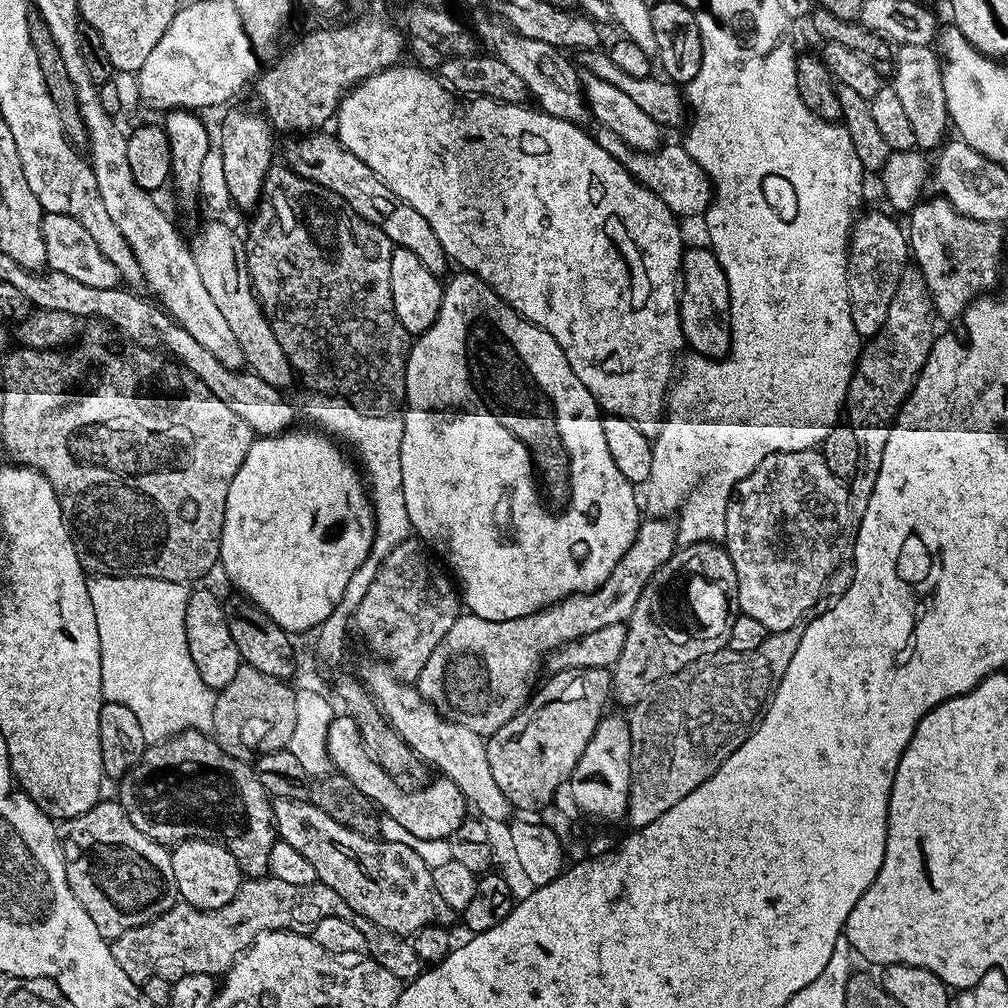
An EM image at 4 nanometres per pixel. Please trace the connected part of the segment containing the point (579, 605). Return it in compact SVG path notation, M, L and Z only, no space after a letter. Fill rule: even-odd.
M644 518L640 521L640 529L630 550L626 550L624 557L614 566L610 578L606 578L606 582L596 591L567 596L565 600L559 600L549 608L513 620L487 620L471 614L461 614L454 626L446 630L446 638L442 638L438 646L434 646L434 654L426 658L426 666L422 666L418 681L422 698L426 698L434 706L434 710L450 722L466 726L466 730L474 730L474 734L485 738L492 736L528 703L528 683L535 678L536 671L542 668L546 657L560 645L569 644L570 641L585 636L587 632L602 630L602 626L625 623L634 606L638 606L638 597L642 595L646 582L650 582L652 575L675 554L677 547L676 525L671 519Z

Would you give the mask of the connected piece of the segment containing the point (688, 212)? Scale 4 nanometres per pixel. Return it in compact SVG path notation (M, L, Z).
M597 127L595 131L594 139L598 142L598 146L602 146L602 150L606 150L606 154L613 156L639 184L649 188L658 198L662 198L662 202L666 202L668 209L677 218L685 218L684 216L700 218L707 212L708 205L712 202L714 185L702 170L702 166L698 166L698 162L694 162L694 158L690 158L683 143L665 143L655 152L639 152L626 142L622 142L622 138L618 138L618 134L614 134L614 130Z

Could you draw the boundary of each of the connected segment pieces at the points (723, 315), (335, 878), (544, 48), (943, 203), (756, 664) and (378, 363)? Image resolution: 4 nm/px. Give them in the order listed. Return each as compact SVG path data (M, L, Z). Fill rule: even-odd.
M689 247L682 261L682 291L680 292L680 325L684 343L697 356L723 360L732 349L732 319L730 318L730 286L726 274L712 253L711 247Z
M276 800L272 806L272 816L276 819L276 835L285 840L298 854L309 859L316 871L316 879L319 883L330 886L338 898L346 902L358 914L370 918L378 926L390 930L394 934L408 938L418 930L422 930L427 924L451 925L454 913L442 894L434 887L434 878L429 861L420 857L421 853L410 846L402 846L402 842L390 842L383 838L363 836L346 826L342 822L334 822L330 814L318 810L311 802L303 800Z
M487 18L474 31L485 49L491 50L522 82L526 82L528 95L538 105L539 111L554 118L562 118L571 124L583 125L589 119L588 101L584 99L584 81L577 65L567 60L561 49L550 46L550 42L534 42L534 38L522 38L513 28L496 18Z
M943 196L921 199L907 217L906 235L911 259L924 277L935 311L952 320L978 296L991 293L1001 283L1000 263L1004 260L1004 228L982 222L956 211Z
M797 626L790 630L769 634L762 642L762 646L758 646L758 650L735 652L725 648L722 652L703 656L702 659L695 660L690 666L654 682L654 686L644 693L644 697L636 704L631 705L632 716L629 715L627 721L632 739L632 781L630 782L626 820L627 823L632 823L633 829L650 826L650 822L654 822L654 818L662 818L662 814L666 814L666 810L670 810L670 806L678 806L678 802L682 802L682 798L686 798L686 794L690 794L692 790L698 790L698 786L702 786L702 782L710 779L718 770L718 766L722 766L722 762L726 762L726 758L730 758L730 754L734 754L734 750L738 750L738 746L744 744L745 738L752 733L754 725L764 715L764 710L767 708L769 700L772 699L772 693L782 682L782 674L786 674L786 666L790 666L791 660L794 659L794 650L798 650L798 642L802 642L803 633L803 627Z
M280 162L273 163L272 169L266 174L264 189L254 215L256 215L256 224L260 229L250 229L248 236L246 232L244 240L246 266L260 308L270 322L270 330L274 330L274 338L278 338L278 346L282 346L282 354L286 354L293 373L299 379L301 376L310 387L316 388L312 390L317 393L346 398L363 412L395 413L406 400L404 391L406 362L413 341L410 339L408 331L402 326L402 322L398 322L398 314L394 310L394 294L390 294L390 258L394 247L390 238L386 238L386 234L382 234L382 230L378 230L378 226L370 226L370 222L366 222L361 216L354 214L354 210L350 210L350 206L346 206L346 202L342 202L342 198L338 198L338 194L326 190L326 186L318 186L318 182L302 178L297 172L293 172L291 168Z

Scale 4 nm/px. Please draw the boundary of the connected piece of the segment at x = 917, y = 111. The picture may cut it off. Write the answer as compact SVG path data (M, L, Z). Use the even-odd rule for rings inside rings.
M899 45L894 56L894 75L891 77L890 86L898 94L898 99L908 115L916 148L939 149L950 132L948 107L946 106L946 89L942 86L942 70L940 69L940 57L929 46Z

